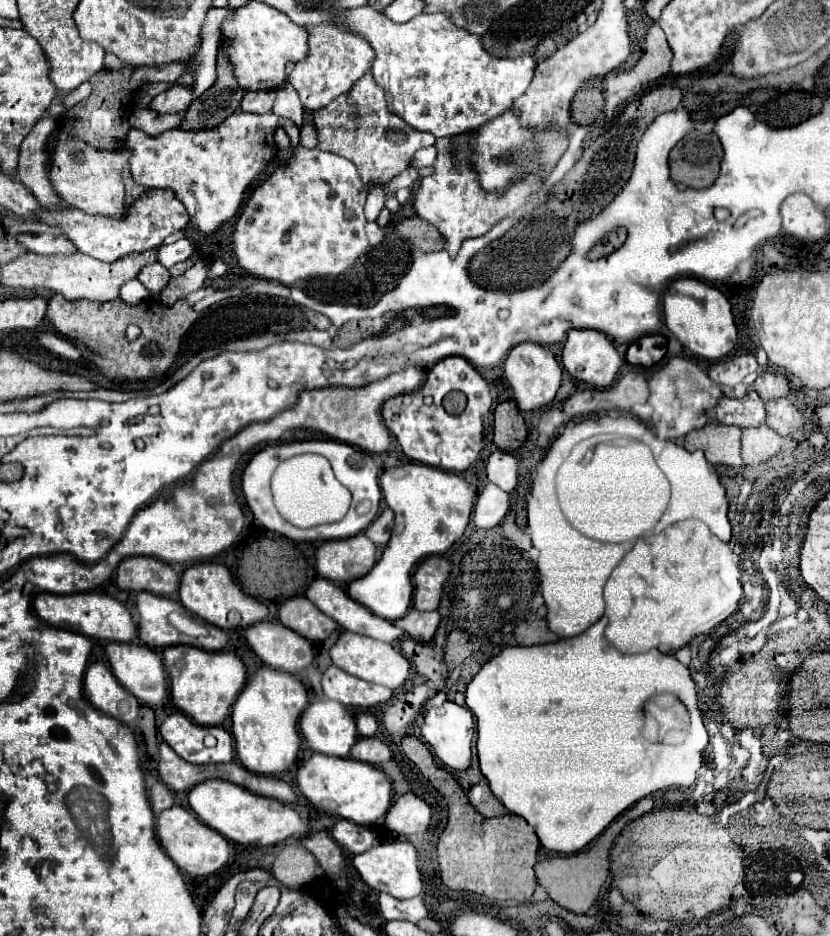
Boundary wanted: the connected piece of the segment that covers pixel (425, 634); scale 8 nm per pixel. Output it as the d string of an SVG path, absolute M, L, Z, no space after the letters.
M410 609L408 615L394 621L394 625L404 629L414 641L424 641L424 643L432 641L434 633L438 629L438 623L440 623L438 611L422 613L422 611L416 611L416 609Z

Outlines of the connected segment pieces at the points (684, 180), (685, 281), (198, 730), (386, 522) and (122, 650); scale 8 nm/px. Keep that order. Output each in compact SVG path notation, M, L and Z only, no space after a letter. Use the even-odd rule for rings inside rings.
M690 131L670 151L670 179L676 185L704 189L720 175L722 147L716 135Z
M682 277L672 281L662 297L662 309L666 327L682 343L682 347L688 347L698 357L720 359L736 345L738 331L728 299L718 289L710 287L700 279Z
M172 713L160 725L164 741L188 763L230 763L234 759L232 735L222 727L200 727L182 713ZM214 735L216 745L206 747L204 737Z
M384 509L366 529L366 535L370 535L370 541L378 547L384 547L390 541L390 533L394 527L394 513L390 509Z
M108 643L106 655L114 677L122 683L122 687L134 693L134 697L138 697L142 703L154 707L168 697L168 677L162 667L162 659L150 647L136 645L136 643Z

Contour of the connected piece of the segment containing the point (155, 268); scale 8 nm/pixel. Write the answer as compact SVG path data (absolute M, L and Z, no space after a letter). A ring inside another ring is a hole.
M160 263L144 267L142 273L138 275L138 281L150 291L150 295L158 295L168 283L170 283L170 271L166 267L162 267Z

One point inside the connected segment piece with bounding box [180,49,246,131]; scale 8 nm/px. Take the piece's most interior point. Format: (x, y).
(223, 98)

